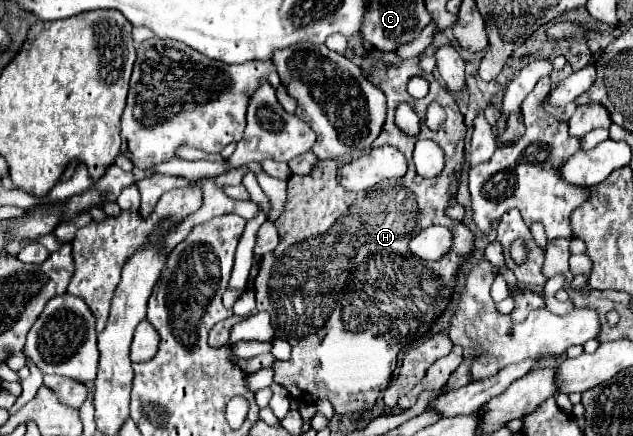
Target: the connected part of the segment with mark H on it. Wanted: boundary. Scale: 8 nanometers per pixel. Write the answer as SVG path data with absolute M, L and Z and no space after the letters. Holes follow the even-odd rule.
M377 51L365 53L365 57L375 59L377 63L369 69L363 71L363 75L377 85L385 95L387 95L387 121L383 127L383 133L372 143L371 148L387 143L395 145L409 161L409 171L403 179L397 179L389 187L379 187L379 189L369 189L359 193L359 203L355 203L357 194L345 191L339 187L335 179L335 171L341 165L341 159L327 159L327 161L317 161L313 171L309 175L291 175L287 183L287 207L285 213L275 221L275 227L279 231L279 245L273 253L265 253L261 257L261 267L259 275L253 281L255 289L255 299L257 299L257 309L267 311L271 315L273 329L277 331L277 337L287 339L291 345L291 359L289 361L275 361L273 371L275 371L275 383L283 385L289 395L299 401L299 403L315 403L319 399L329 399L337 415L347 415L347 413L365 413L373 409L379 393L391 383L391 375L397 365L397 355L399 351L425 337L433 323L445 313L447 305L453 299L453 291L457 285L457 271L469 261L475 249L475 235L469 227L463 223L451 221L445 215L445 209L449 207L451 201L451 175L461 177L461 165L465 163L463 159L463 139L465 139L465 123L463 115L453 99L453 95L437 83L437 79L431 73L425 73L419 67L419 59L405 59L399 61L399 65L389 65L385 61L377 59ZM411 75L421 75L429 81L431 89L429 95L423 99L413 99L405 91L405 85ZM413 101L413 111L421 119L421 131L415 137L409 137L399 131L395 125L395 109L399 103L409 103ZM431 101L439 101L445 111L447 111L447 121L443 125L443 131L433 133L427 127L423 127L425 119L425 107ZM417 139L433 139L439 143L439 147L445 151L445 169L439 175L439 179L421 179L415 173L411 155ZM429 225L445 225L453 231L455 243L459 243L459 251L451 251L443 261L439 263L427 263L409 251L409 241L423 231ZM381 285L389 287L389 297L385 297L385 309L381 315ZM381 321L387 321L391 327L391 335L387 335L387 343L399 347L399 351L381 351Z

